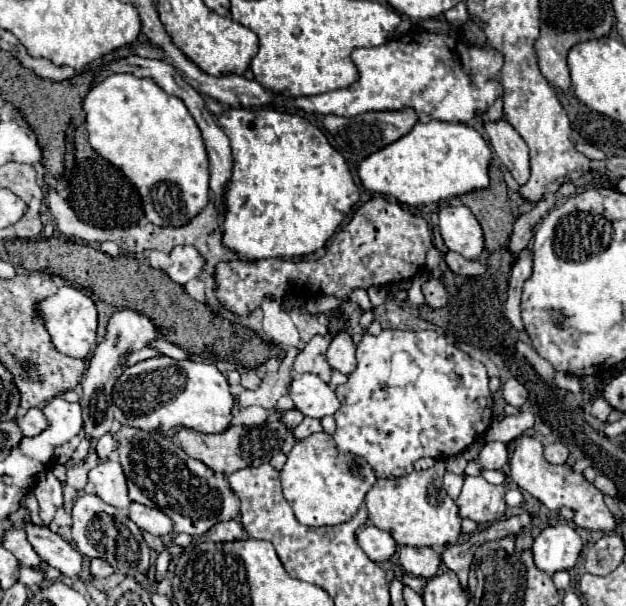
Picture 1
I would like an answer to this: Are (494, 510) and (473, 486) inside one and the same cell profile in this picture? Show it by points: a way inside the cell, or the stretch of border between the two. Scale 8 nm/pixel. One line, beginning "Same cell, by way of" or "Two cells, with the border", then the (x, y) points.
Same cell, by way of (495, 494)

